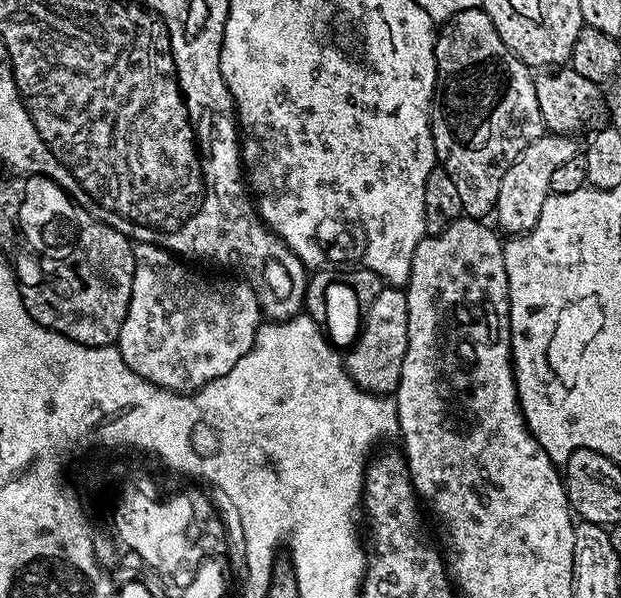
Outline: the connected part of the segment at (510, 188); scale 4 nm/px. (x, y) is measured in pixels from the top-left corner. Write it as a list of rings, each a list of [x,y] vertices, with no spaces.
[[[546,133],[531,145],[527,145],[527,149],[523,149],[521,156],[511,165],[511,169],[507,169],[499,185],[499,197],[495,208],[495,220],[497,219],[498,223],[496,226],[509,237],[524,235],[530,231],[538,223],[543,201],[547,201],[551,194],[551,173],[555,173],[555,169],[559,169],[563,161],[571,161],[578,158],[578,155],[579,147],[577,151],[577,143],[569,135]]]

